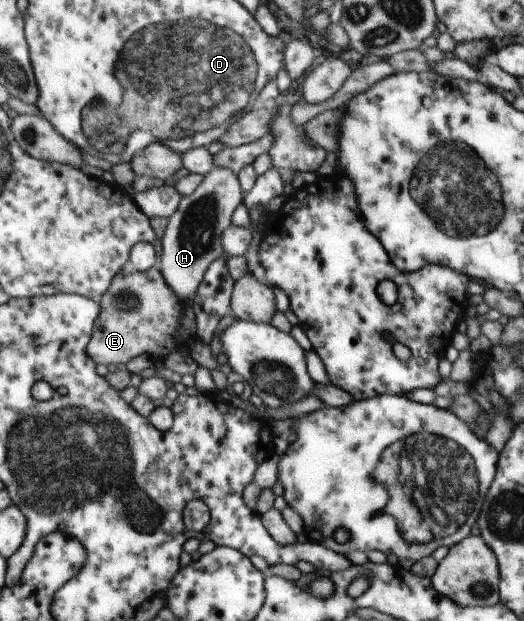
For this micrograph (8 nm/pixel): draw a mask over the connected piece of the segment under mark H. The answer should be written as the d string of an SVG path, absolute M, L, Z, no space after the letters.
M212 167L191 194L180 197L177 210L168 216L160 239L161 254L157 262L158 270L177 298L193 298L205 270L223 253L222 233L229 228L229 216L239 206L239 202L241 188L229 168Z

